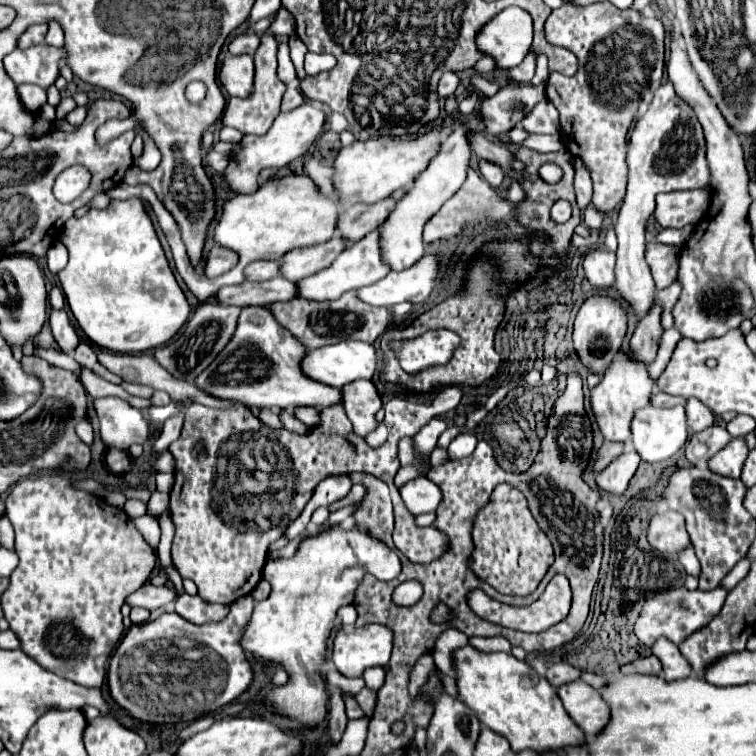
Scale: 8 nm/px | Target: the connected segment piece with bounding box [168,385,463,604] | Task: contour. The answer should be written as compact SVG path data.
M450 385L440 390L437 392L437 397L427 404L413 398L394 397L388 400L384 404L386 410L384 424L388 426L388 440L378 448L370 448L362 436L352 432L352 424L350 420L346 420L344 408L338 404L322 408L320 422L314 428L310 428L306 434L296 434L286 428L276 428L276 430L268 428L248 408L232 406L230 410L216 410L202 404L192 404L186 410L180 438L168 448L176 460L174 486L170 490L170 512L176 530L172 540L172 562L180 572L180 576L190 578L198 586L198 596L206 602L232 604L236 598L250 594L262 578L268 546L274 540L278 540L288 528L288 524L300 516L300 512L312 498L320 480L328 476L342 476L342 474L348 476L354 472L374 474L376 478L388 484L394 518L396 518L396 526L392 534L396 548L412 562L426 564L436 560L448 548L446 538L432 526L418 528L414 524L414 516L406 512L398 496L398 488L394 486L394 474L400 468L398 440L402 436L414 436L414 432L418 432L418 428L428 424L428 420L441 416L459 405L463 395L459 387Z

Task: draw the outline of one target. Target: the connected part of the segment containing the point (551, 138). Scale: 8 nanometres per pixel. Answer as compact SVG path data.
M531 134L524 143L528 148L542 153L555 152L564 147L563 139L560 134L543 135Z

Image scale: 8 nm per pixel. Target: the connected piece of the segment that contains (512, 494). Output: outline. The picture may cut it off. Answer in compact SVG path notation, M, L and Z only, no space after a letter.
M498 484L494 488L488 504L478 510L478 514L474 518L474 524L472 524L472 542L474 542L474 552L470 554L470 562L468 562L470 570L480 580L488 582L492 588L496 588L502 594L526 596L526 594L534 592L536 586L540 584L540 580L544 578L546 570L554 562L554 548L552 548L548 536L540 530L538 522L534 520L530 508L528 508L526 496L510 484Z

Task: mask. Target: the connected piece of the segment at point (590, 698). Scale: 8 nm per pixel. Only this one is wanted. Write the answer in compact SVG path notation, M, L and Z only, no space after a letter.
M574 680L556 688L558 698L564 704L568 716L576 722L576 726L586 734L586 738L596 736L610 718L610 710L606 702L600 698L600 692L588 686L582 680Z

